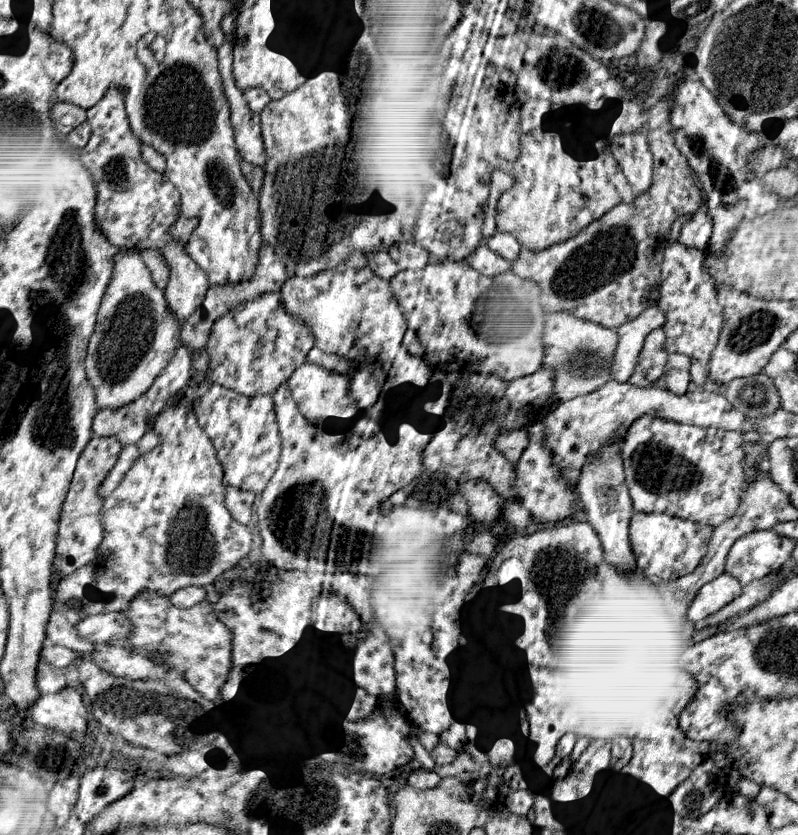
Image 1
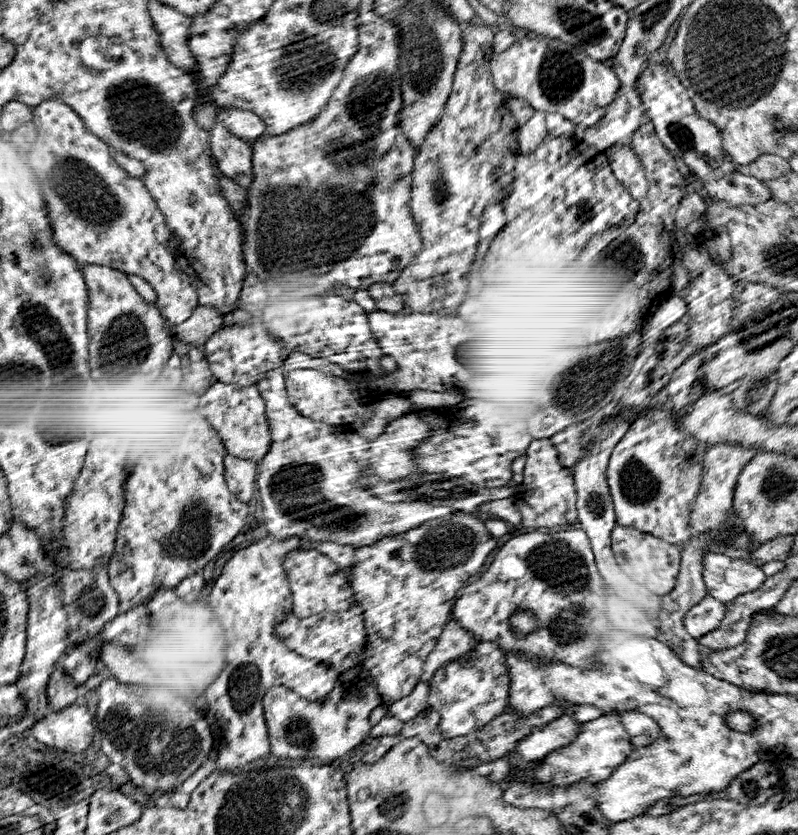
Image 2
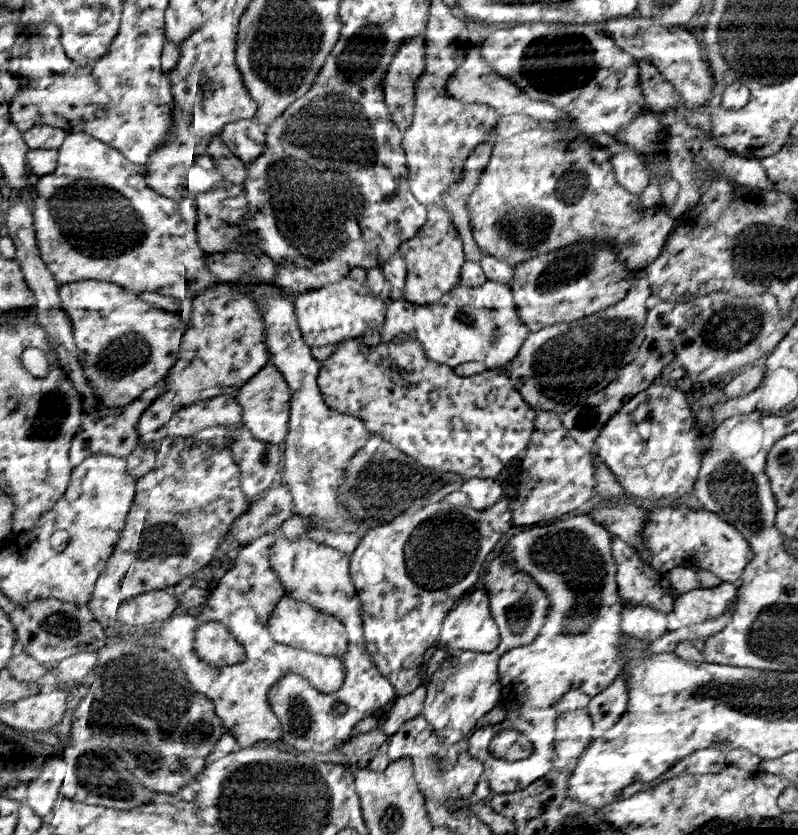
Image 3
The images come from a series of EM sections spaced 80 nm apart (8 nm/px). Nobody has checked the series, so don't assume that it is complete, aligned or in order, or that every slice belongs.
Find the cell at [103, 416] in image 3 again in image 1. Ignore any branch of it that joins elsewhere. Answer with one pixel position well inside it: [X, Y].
[130, 423]

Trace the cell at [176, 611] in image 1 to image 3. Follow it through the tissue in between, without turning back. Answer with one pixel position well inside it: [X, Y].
[212, 643]

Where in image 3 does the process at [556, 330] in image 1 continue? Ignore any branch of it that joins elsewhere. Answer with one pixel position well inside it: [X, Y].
[556, 368]

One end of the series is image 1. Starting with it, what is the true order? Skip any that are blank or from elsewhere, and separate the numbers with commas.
1, 2, 3

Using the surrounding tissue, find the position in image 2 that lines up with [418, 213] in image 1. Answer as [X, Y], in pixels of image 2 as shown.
[407, 259]

